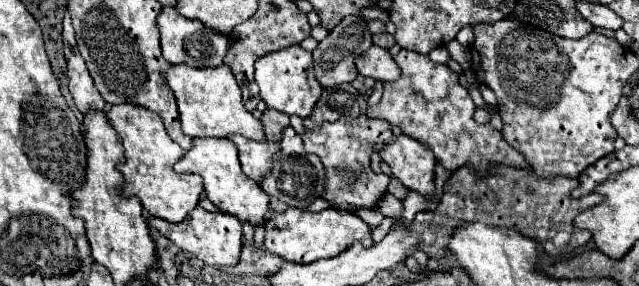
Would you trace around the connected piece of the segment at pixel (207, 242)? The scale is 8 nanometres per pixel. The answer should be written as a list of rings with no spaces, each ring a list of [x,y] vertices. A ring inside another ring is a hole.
[[[197,205],[189,213],[189,217],[185,217],[179,225],[169,223],[165,219],[153,219],[153,217],[149,219],[149,225],[159,229],[159,233],[169,237],[177,247],[193,253],[195,257],[199,257],[201,261],[209,265],[223,267],[223,265],[235,265],[239,261],[239,253],[243,245],[243,231],[237,217],[231,217],[227,213],[209,213]]]

